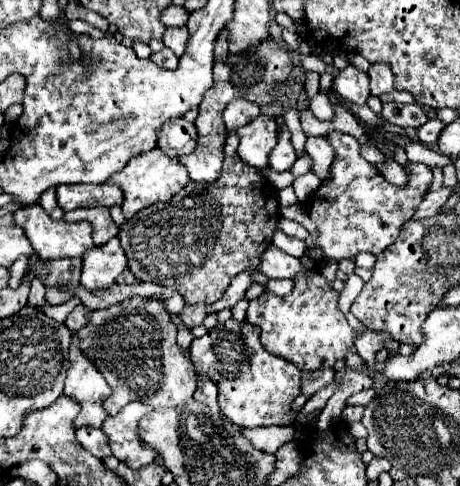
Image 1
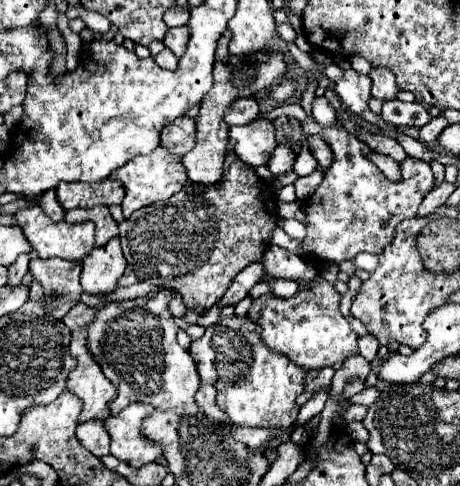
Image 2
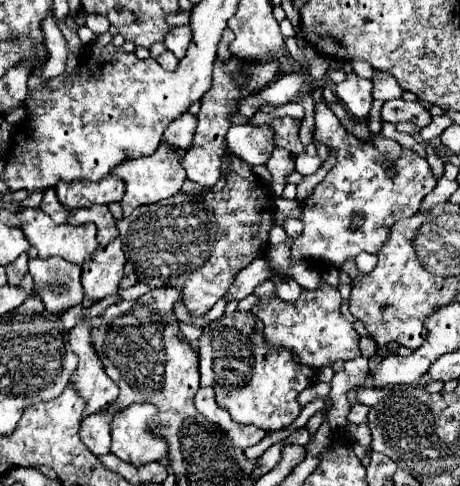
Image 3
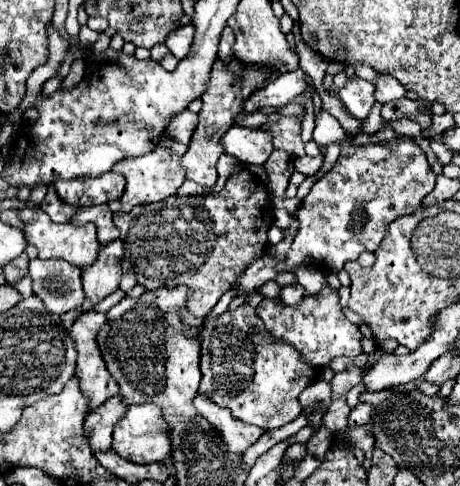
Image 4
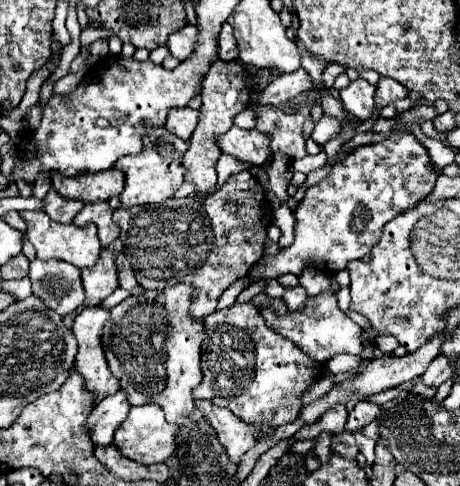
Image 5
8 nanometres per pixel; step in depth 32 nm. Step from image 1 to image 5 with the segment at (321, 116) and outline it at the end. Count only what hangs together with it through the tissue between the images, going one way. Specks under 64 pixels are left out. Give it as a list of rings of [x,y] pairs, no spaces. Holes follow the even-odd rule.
[[[324,114],[318,122],[316,122],[316,128],[312,132],[312,140],[316,144],[326,144],[328,140],[336,138],[340,134],[340,122],[328,114]],[[390,130],[390,138],[384,142],[350,148],[348,154],[334,164],[330,174],[312,186],[298,204],[294,212],[296,226],[292,246],[276,254],[276,258],[256,262],[244,276],[244,286],[248,288],[254,282],[278,278],[286,272],[300,274],[308,264],[332,272],[344,270],[350,260],[362,258],[378,244],[380,230],[386,222],[432,192],[436,176],[428,152],[410,132]]]

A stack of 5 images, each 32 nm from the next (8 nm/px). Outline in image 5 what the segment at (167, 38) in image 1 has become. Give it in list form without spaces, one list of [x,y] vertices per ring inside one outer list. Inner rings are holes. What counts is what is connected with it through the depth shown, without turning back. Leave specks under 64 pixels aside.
[[[186,24],[184,28],[172,32],[172,36],[166,42],[170,54],[176,56],[178,60],[186,60],[188,56],[192,56],[192,52],[196,50],[196,44],[198,44],[198,30],[192,24]]]

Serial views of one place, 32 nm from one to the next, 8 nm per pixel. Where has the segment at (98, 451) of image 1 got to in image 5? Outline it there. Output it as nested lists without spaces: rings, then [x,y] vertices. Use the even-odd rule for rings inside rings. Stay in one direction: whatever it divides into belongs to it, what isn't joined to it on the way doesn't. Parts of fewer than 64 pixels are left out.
[[[122,390],[104,398],[98,406],[94,406],[94,410],[86,420],[86,428],[96,448],[112,444],[114,430],[124,422],[124,418],[128,416],[128,410],[130,410],[130,404]]]

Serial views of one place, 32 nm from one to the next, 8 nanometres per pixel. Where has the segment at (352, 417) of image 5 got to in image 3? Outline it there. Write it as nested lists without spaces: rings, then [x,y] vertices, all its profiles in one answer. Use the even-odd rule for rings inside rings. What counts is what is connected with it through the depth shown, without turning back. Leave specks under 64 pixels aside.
[[[354,404],[348,412],[348,422],[350,424],[364,424],[366,422],[366,416],[368,416],[368,406],[362,406],[362,404]]]

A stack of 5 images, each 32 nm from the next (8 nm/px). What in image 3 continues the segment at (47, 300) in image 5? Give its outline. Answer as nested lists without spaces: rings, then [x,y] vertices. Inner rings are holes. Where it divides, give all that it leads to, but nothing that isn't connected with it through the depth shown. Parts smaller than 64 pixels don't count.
[[[34,258],[30,260],[30,274],[40,290],[40,298],[48,312],[62,312],[76,304],[82,304],[84,292],[80,284],[82,268],[68,264],[60,258]]]

